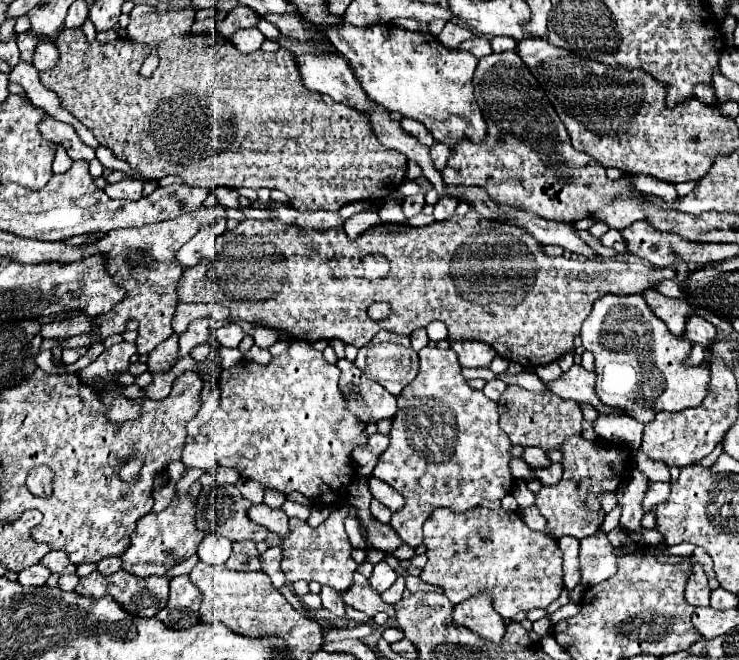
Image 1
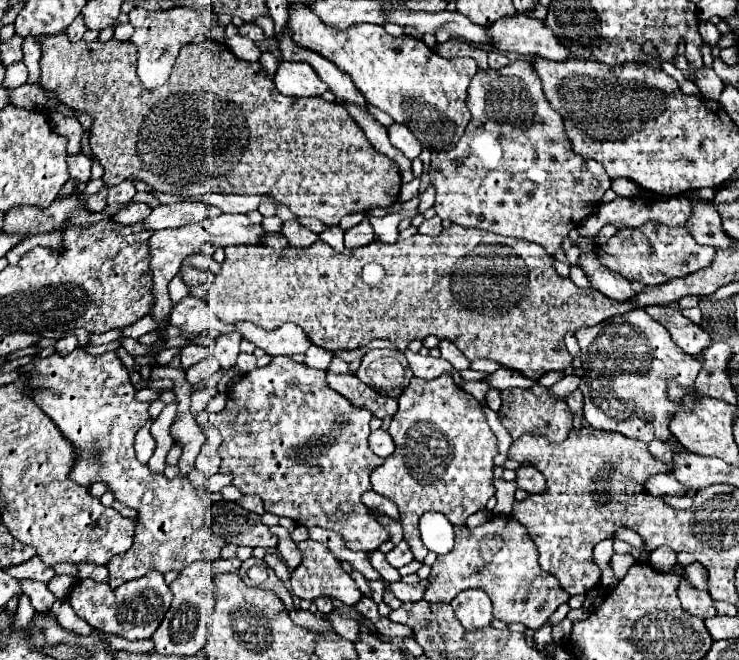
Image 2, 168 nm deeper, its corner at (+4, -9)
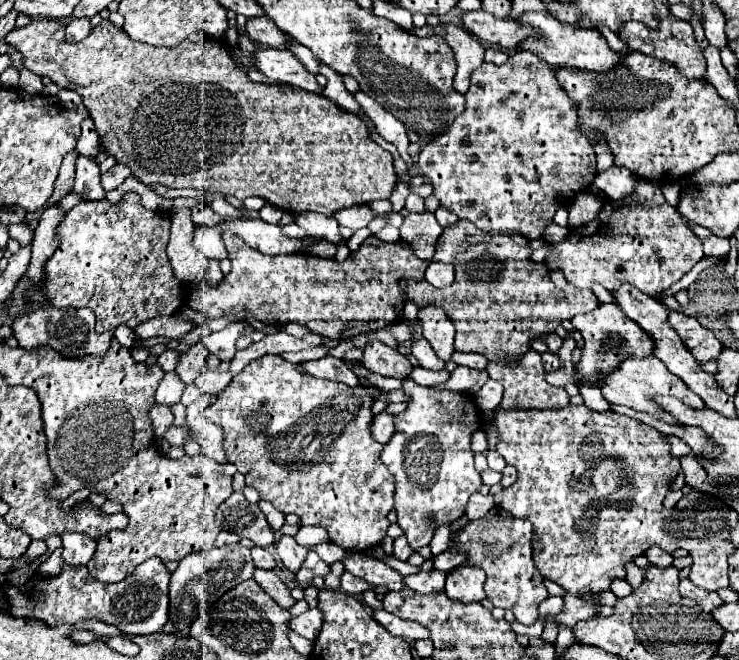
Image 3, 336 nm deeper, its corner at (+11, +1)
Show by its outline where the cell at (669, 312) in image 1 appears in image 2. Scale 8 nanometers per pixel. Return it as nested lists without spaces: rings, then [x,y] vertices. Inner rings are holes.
[[[691,321],[685,327],[671,325],[671,337],[689,355],[699,355],[707,347],[707,343],[711,343],[711,337],[699,325]]]

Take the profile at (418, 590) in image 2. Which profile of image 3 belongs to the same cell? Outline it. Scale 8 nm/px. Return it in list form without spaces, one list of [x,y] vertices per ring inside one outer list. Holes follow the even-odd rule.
[[[420,571],[404,577],[404,587],[416,593],[436,593],[444,589],[444,581],[446,581],[446,573],[442,571],[428,571],[428,573]]]

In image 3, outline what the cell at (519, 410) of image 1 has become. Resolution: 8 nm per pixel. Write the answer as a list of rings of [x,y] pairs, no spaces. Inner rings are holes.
[[[536,351],[528,353],[528,357],[520,361],[520,365],[500,365],[500,363],[490,361],[486,371],[492,379],[496,379],[504,387],[500,409],[510,411],[510,409],[564,409],[568,407],[568,393],[564,391],[564,387],[552,387],[546,383],[544,379],[546,373],[542,369],[540,353]]]

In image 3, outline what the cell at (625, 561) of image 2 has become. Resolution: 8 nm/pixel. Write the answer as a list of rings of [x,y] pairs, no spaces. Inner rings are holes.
[[[626,563],[626,577],[628,577],[628,583],[632,585],[632,587],[638,587],[640,583],[642,583],[642,569],[640,567],[636,567],[634,563]]]

